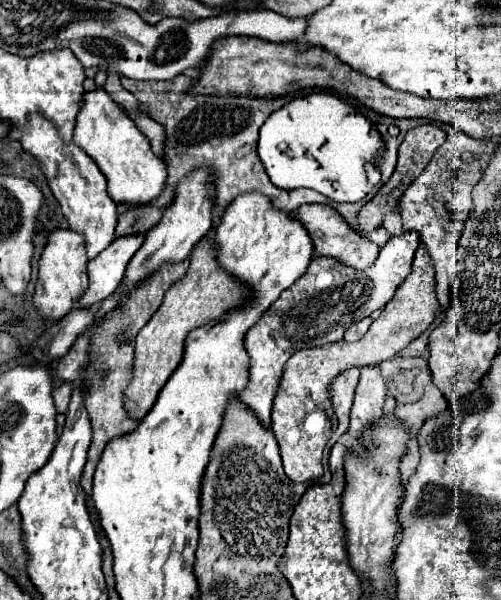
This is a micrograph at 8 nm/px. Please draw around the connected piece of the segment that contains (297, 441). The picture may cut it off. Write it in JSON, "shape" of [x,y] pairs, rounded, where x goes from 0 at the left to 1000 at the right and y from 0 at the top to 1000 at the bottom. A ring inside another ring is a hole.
{"shape":[[[838,410],[826,427],[818,460],[794,477],[786,497],[770,507],[758,530],[743,537],[735,553],[715,570],[663,570],[647,577],[595,583],[575,603],[563,627],[563,640],[547,663],[543,677],[543,723],[559,740],[559,757],[567,770],[567,783],[579,800],[611,803],[643,793],[643,750],[655,740],[667,713],[671,690],[663,687],[663,667],[655,660],[655,647],[679,620],[691,620],[707,610],[750,610],[766,600],[786,597],[802,580],[810,580],[826,563],[834,563],[866,533],[874,517],[874,500],[866,487],[866,447],[850,417]],[[643,683],[655,697],[647,717],[639,723],[607,720],[607,697],[615,687]]]}

